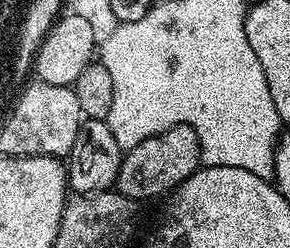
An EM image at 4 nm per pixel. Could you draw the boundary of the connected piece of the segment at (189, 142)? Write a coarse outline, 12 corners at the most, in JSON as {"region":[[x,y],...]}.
{"region":[[190,126],[123,153],[116,190],[125,198],[173,192],[201,166]]}

